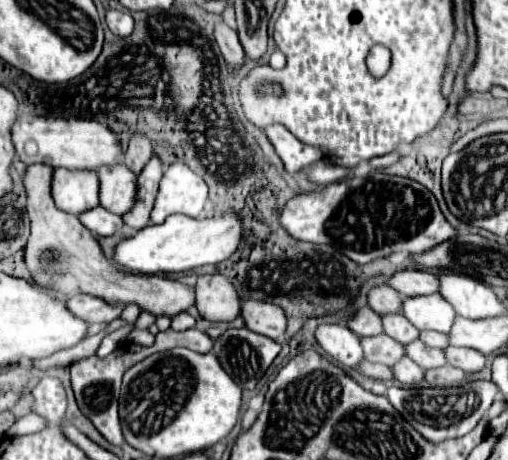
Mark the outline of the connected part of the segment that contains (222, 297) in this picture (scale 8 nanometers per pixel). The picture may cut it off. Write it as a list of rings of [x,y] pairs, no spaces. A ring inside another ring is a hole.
[[[204,274],[196,286],[196,308],[204,320],[210,322],[232,322],[240,316],[240,298],[222,274]]]

